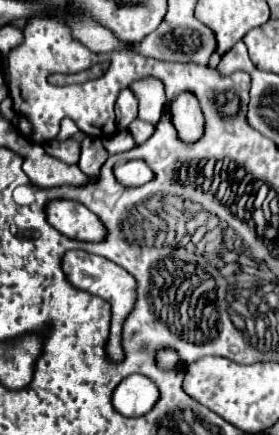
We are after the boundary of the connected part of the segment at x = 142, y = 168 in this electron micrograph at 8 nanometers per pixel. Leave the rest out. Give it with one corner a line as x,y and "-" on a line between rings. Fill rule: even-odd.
128,161
114,169
118,181
126,187
138,187
152,179
152,171
144,161

